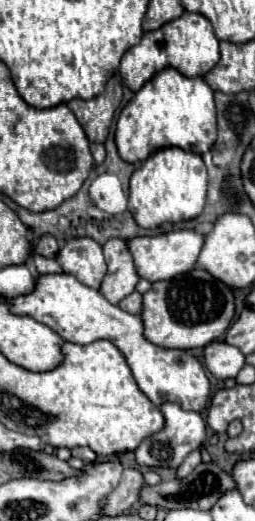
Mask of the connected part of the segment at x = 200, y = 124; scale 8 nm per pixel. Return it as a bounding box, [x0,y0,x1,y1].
[115,68,217,164]

